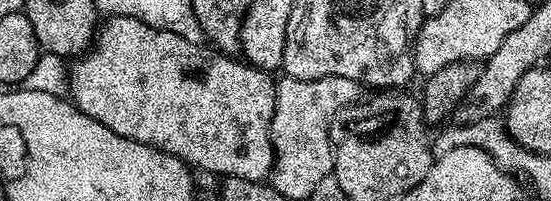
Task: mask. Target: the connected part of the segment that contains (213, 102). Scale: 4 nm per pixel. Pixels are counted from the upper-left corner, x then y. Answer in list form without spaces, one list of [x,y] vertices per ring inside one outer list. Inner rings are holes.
[[[112,16],[108,22],[99,27],[94,39],[94,45],[79,60],[73,61],[70,66],[70,77],[68,79],[68,90],[71,101],[86,116],[106,124],[118,136],[126,136],[135,142],[141,142],[147,146],[155,146],[166,154],[178,156],[182,161],[187,162],[189,167],[197,171],[205,170],[208,174],[220,174],[224,178],[241,178],[251,182],[264,182],[272,172],[272,117],[274,116],[274,104],[276,103],[276,82],[273,75],[267,70],[260,70],[256,66],[249,66],[243,60],[227,54],[221,54],[215,48],[207,45],[191,42],[174,32],[166,32],[146,24],[142,20],[134,20],[126,16]]]

